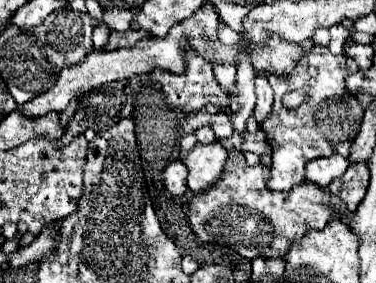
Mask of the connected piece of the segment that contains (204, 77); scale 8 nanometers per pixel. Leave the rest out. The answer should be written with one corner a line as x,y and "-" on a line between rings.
187,52
187,70
183,76
175,76
163,70
151,72
151,80
161,86
169,104
181,108
183,112
197,112
207,104
223,108
229,106
227,94
219,88
213,68
195,52

